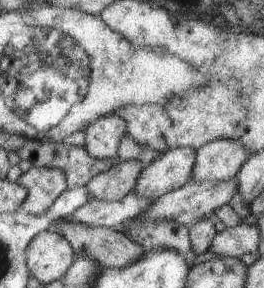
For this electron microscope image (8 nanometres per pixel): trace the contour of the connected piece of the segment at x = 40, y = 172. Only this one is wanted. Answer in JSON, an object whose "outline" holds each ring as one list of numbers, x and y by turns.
{"outline":[[32,166,17,182,27,189,26,199,20,210,29,214,44,213,67,188,65,173,58,168,37,168]]}

